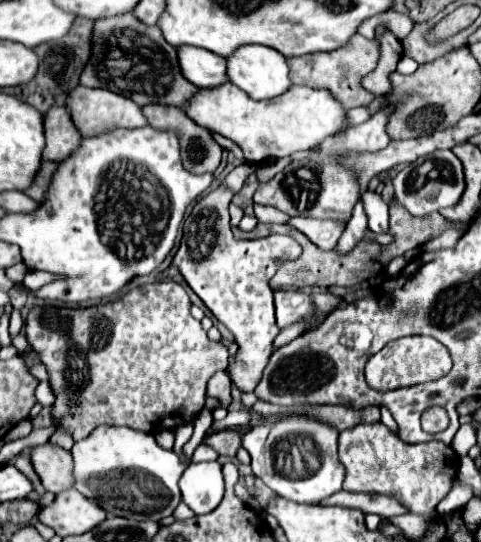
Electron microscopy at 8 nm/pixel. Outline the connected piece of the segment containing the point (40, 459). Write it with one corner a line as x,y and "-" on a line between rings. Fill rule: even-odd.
44,443
44,445
34,447
30,451
30,461
46,491
58,493
58,491
72,487
72,483
74,483
72,457
60,445

